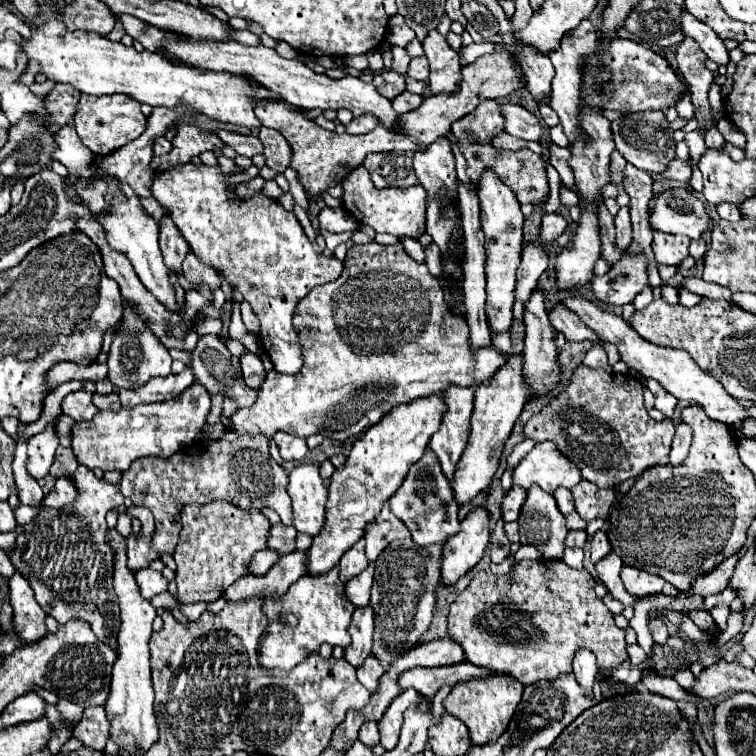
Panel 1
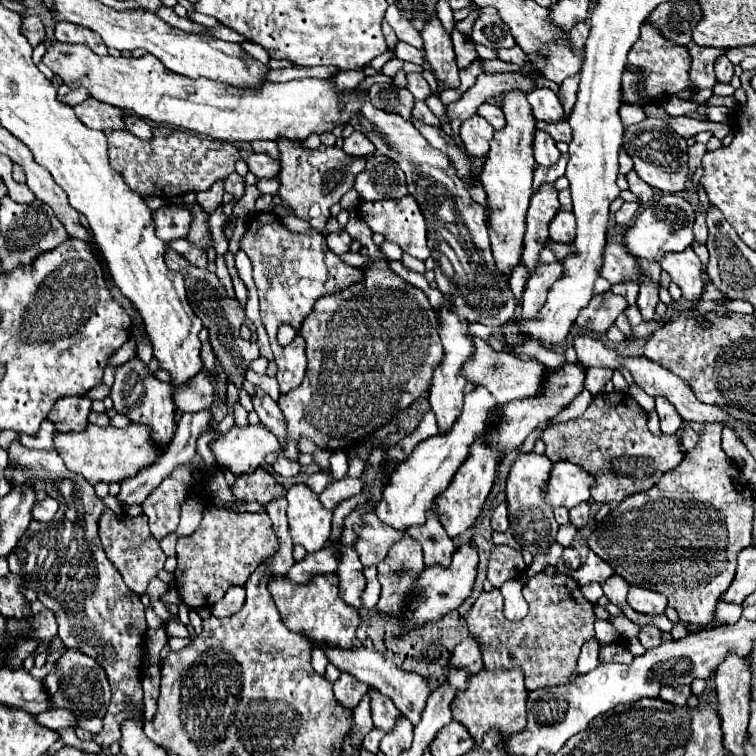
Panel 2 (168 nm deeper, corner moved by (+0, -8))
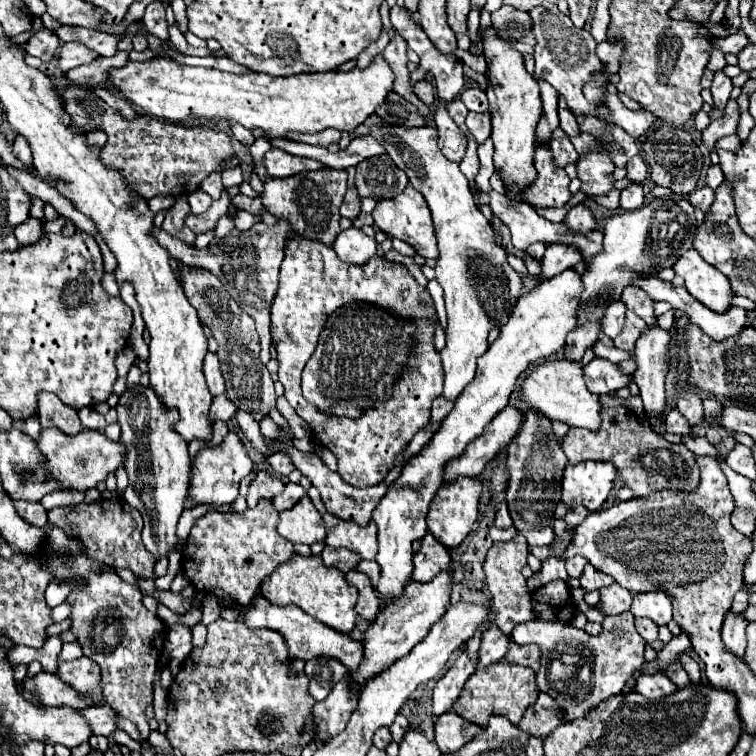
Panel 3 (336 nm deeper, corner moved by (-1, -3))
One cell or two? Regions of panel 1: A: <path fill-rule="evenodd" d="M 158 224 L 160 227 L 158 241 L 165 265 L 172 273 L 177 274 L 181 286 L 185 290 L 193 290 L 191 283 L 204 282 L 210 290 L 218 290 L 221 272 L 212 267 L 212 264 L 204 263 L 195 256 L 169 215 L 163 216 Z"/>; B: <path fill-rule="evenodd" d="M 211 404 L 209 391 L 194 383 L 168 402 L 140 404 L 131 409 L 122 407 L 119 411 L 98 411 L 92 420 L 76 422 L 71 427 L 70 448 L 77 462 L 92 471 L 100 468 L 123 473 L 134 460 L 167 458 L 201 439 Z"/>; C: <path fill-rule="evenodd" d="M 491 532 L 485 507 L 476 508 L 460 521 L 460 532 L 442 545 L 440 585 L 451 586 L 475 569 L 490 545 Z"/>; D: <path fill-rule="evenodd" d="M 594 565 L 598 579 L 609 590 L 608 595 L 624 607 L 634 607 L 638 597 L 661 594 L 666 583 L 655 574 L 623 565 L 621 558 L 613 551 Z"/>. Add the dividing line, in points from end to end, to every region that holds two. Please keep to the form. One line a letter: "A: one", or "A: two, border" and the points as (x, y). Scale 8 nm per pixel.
A: two, border (189, 248), (182, 260), (181, 269), (183, 276), (190, 283)
B: one
C: one
D: two, border (624, 565), (620, 569), (620, 580), (623, 586), (637, 597)

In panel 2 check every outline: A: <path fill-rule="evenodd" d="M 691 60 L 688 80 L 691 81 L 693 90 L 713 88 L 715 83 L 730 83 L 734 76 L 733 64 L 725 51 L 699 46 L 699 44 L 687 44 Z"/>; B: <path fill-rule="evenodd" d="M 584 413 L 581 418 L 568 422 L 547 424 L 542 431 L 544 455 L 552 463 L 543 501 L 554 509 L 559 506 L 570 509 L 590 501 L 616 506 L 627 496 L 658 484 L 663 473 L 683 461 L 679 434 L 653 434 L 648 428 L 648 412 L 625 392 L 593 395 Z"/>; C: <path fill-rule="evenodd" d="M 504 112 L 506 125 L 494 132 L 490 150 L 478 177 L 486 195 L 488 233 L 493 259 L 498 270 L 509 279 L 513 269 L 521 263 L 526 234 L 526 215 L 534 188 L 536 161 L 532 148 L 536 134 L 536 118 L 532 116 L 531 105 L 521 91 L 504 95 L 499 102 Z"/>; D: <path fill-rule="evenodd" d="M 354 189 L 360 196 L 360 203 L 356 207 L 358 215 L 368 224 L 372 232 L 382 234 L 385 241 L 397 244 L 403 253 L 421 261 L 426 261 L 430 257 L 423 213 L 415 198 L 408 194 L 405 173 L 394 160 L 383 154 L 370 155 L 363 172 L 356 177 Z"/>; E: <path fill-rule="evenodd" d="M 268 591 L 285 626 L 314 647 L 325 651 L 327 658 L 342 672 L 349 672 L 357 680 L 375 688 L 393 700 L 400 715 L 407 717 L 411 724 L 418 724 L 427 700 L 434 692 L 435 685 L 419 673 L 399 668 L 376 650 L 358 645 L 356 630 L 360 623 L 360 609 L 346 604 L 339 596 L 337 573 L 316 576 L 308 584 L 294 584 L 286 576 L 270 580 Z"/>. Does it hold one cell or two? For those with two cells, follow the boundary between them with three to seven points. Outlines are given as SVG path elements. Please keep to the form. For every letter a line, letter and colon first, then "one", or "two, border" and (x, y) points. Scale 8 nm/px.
A: two, border (724, 53), (713, 62), (713, 70), (718, 80)
B: two, border (552, 463), (559, 459), (567, 459), (580, 465), (593, 478), (589, 489), (592, 500)
C: one
D: two, border (407, 193), (398, 198), (360, 199)
E: two, border (357, 644), (354, 648), (345, 650), (341, 647), (321, 647)

